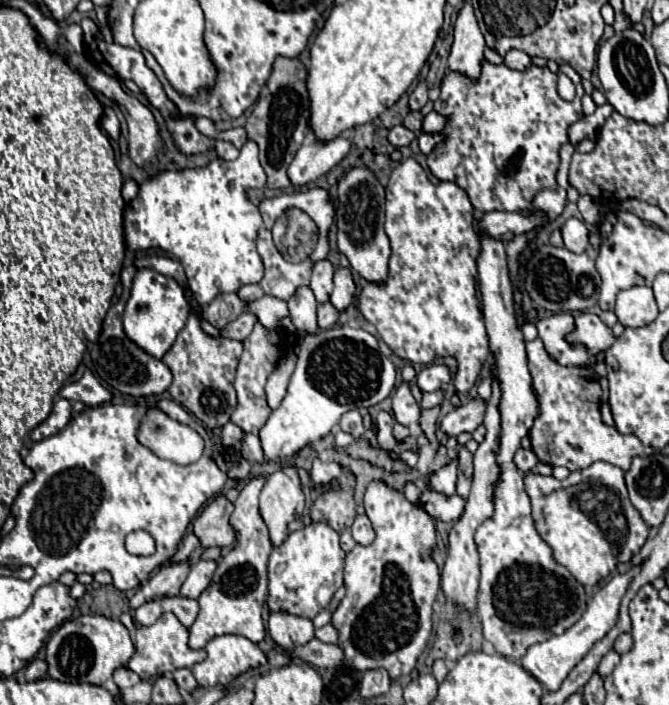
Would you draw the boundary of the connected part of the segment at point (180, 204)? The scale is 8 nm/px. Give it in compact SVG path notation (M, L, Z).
M249 142L241 148L237 160L211 160L205 168L165 170L139 186L135 200L125 204L123 230L125 246L129 252L141 252L159 248L173 254L187 276L187 284L195 294L195 300L205 306L220 293L236 293L243 285L255 284L263 278L263 262L257 254L257 230L261 228L261 214L255 204L247 198L249 188L265 186L265 170L257 158L257 144Z

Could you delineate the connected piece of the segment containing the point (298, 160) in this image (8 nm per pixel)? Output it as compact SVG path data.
M315 138L305 140L301 144L301 148L297 150L291 166L287 168L291 186L299 188L299 186L315 182L319 176L327 174L349 152L349 144L351 142L345 138L335 138L325 144L317 142Z

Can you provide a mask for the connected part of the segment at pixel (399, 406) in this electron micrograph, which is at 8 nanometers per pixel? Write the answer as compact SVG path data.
M403 382L403 384L395 390L395 394L393 394L391 400L393 400L393 402L391 402L393 416L395 416L395 420L397 420L399 424L403 424L403 426L413 426L413 424L417 424L421 408L419 408L419 404L413 400L407 382Z

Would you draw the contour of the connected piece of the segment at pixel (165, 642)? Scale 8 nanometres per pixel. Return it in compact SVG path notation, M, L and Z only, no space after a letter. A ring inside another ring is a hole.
M165 612L155 624L137 628L137 632L135 632L135 654L128 661L126 667L143 680L153 680L157 676L171 674L177 668L193 668L197 662L205 660L207 654L203 650L191 650L187 646L187 638L189 638L189 632L177 620L177 616L171 612Z

